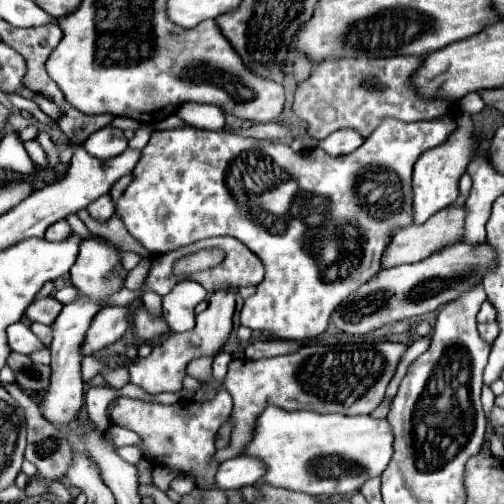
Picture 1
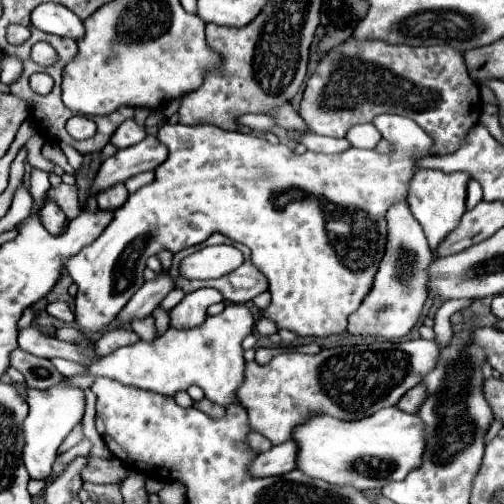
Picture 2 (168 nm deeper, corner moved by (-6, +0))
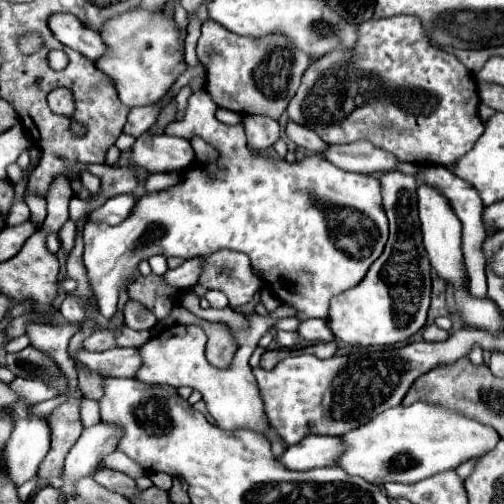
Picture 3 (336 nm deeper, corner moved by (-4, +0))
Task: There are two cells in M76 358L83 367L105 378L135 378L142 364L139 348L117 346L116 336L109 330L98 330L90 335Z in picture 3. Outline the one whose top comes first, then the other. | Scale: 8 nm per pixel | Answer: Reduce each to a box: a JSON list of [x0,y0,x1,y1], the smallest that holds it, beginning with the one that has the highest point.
[[84,330,117,352],[76,348,142,378]]

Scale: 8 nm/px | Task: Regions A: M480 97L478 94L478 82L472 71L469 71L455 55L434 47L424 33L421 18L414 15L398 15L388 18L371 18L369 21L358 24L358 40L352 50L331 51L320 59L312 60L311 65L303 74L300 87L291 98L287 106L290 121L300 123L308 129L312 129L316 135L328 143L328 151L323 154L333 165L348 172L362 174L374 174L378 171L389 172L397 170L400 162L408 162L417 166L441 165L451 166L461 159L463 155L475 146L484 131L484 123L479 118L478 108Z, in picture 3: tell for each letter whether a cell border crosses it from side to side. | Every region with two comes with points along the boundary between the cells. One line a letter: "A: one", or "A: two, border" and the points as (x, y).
A: two, border (328, 145), (365, 139), (382, 149), (389, 150), (400, 161)

